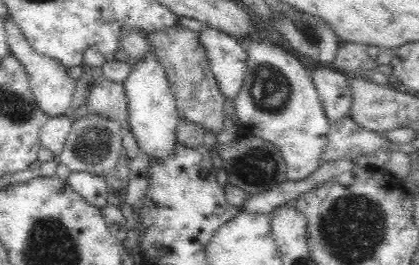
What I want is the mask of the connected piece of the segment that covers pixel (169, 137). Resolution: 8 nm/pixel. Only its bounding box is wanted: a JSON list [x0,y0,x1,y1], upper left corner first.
[123,52,180,162]

